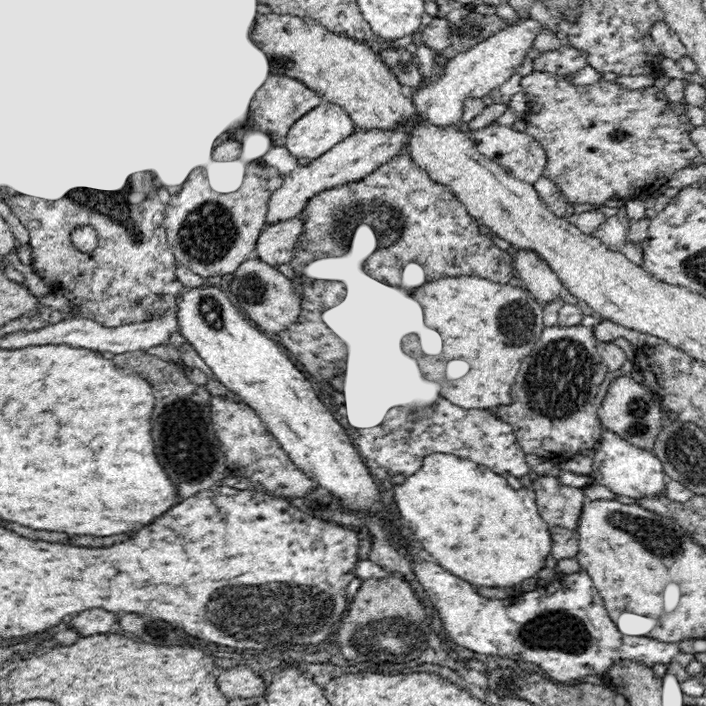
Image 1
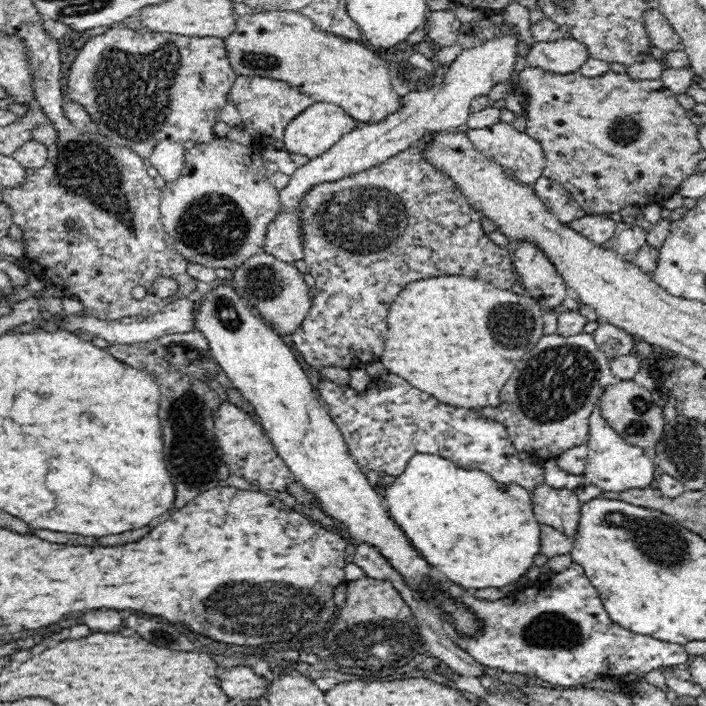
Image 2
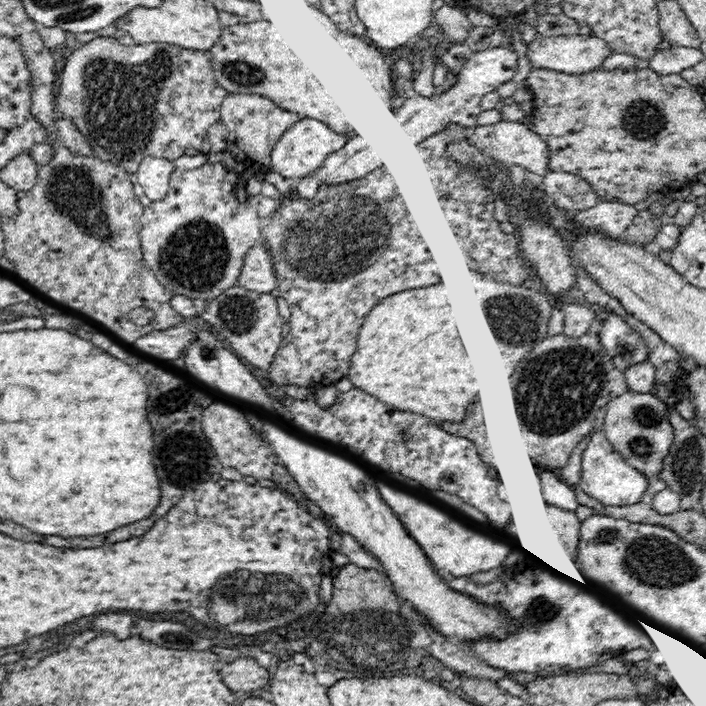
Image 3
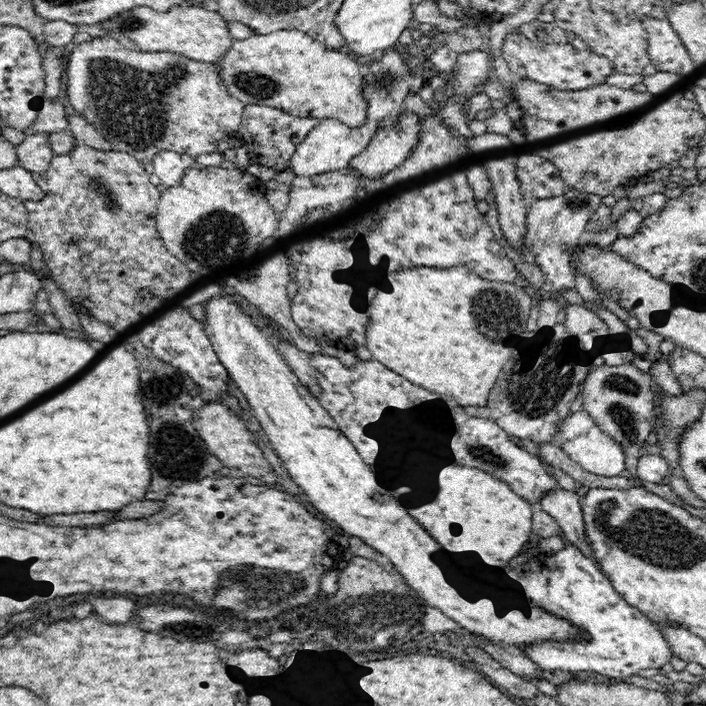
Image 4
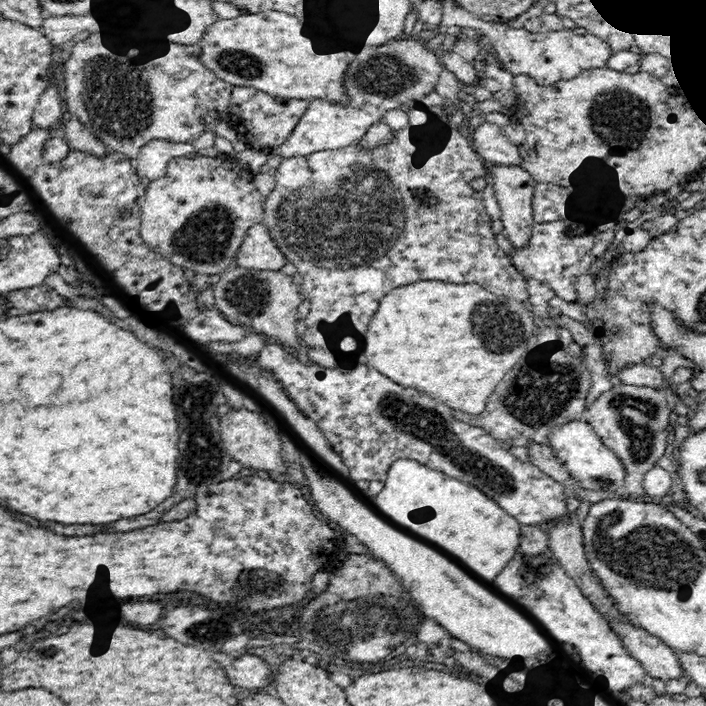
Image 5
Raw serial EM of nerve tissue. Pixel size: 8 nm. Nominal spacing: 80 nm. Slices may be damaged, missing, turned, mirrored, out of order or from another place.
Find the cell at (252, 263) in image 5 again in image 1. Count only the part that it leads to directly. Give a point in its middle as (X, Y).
(277, 242)

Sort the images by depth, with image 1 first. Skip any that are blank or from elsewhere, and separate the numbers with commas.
1, 2, 3, 4, 5

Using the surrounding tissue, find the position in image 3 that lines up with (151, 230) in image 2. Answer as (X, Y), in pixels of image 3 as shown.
(135, 259)

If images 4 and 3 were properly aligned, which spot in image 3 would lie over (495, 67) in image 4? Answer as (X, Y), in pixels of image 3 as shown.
(509, 63)

